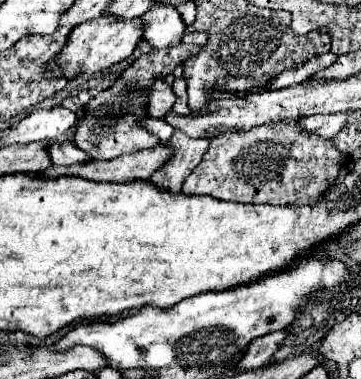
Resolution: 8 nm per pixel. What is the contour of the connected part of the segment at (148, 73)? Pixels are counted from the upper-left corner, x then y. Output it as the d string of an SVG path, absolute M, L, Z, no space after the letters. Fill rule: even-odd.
M178 44L174 48L152 50L150 54L144 54L138 60L134 60L132 66L120 78L116 78L114 86L100 90L88 104L86 116L82 118L82 122L76 124L74 144L80 150L84 150L92 160L112 160L122 154L132 154L138 150L148 150L158 146L160 140L142 126L138 126L134 118L130 118L130 110L140 110L144 106L146 90L152 86L156 74L170 74L178 64L182 64L186 58L194 56L200 50L202 48L194 44Z

